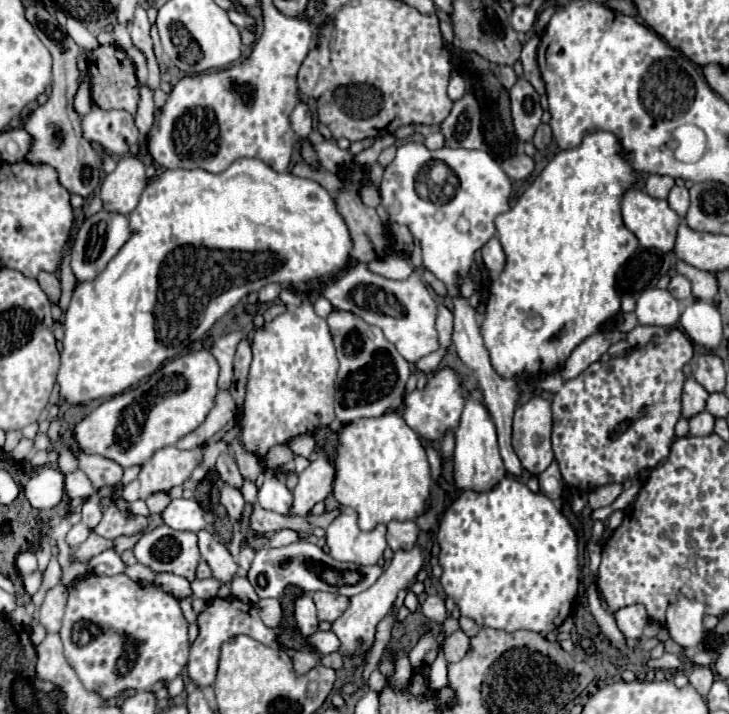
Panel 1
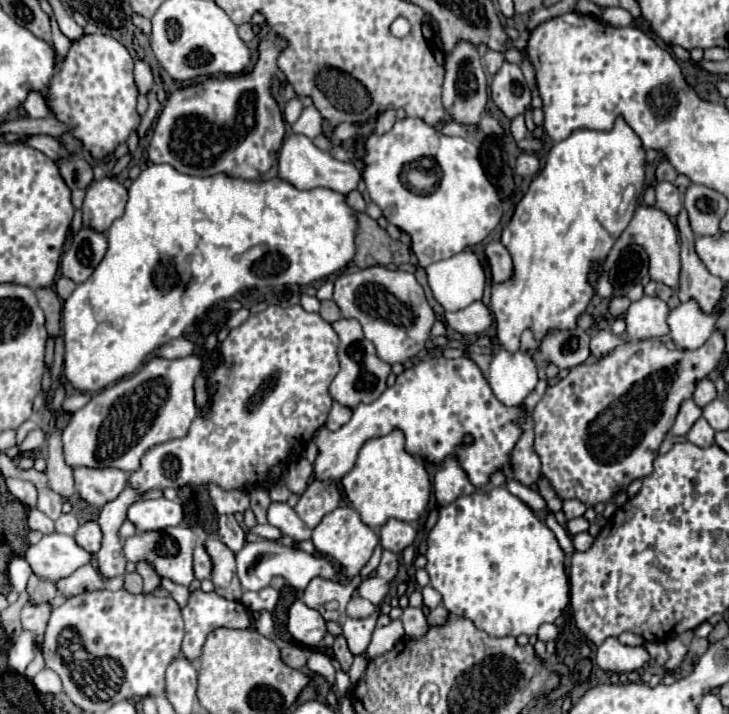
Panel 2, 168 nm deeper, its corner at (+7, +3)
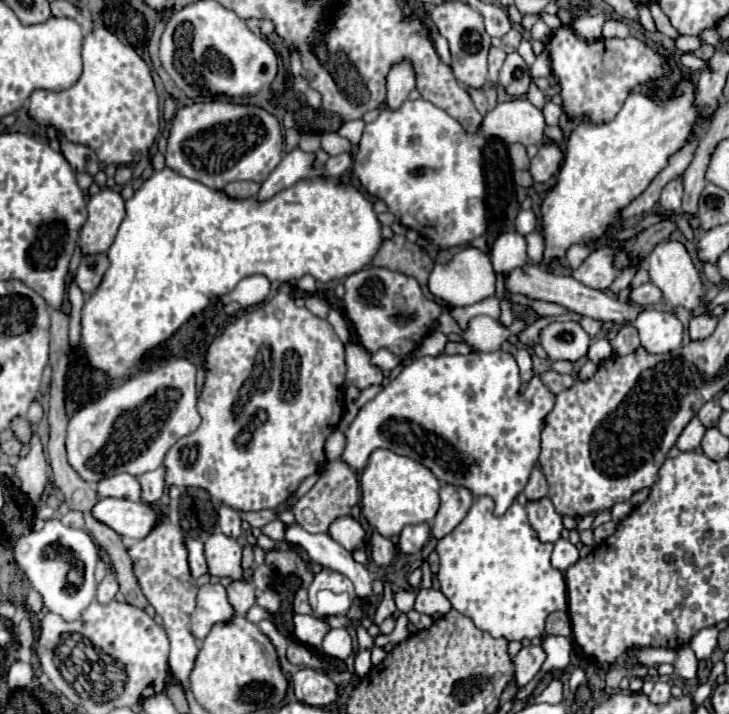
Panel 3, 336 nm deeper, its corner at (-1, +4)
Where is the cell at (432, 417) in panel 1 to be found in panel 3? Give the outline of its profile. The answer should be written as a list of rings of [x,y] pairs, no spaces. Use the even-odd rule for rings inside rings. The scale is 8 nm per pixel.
[[[508,351],[468,353],[468,355],[438,355],[420,357],[402,369],[372,401],[368,401],[350,423],[346,431],[346,449],[342,459],[356,471],[368,465],[374,449],[390,449],[398,455],[410,457],[428,467],[444,485],[464,487],[474,497],[488,495],[494,499],[494,515],[504,515],[506,509],[522,493],[540,455],[540,433],[546,427],[546,415],[554,407],[556,395],[542,383],[536,373],[526,391],[522,391],[522,377],[518,363]]]

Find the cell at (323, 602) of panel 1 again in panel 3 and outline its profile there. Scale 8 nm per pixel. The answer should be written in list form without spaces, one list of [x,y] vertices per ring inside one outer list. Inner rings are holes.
[[[322,569],[320,573],[314,575],[314,581],[310,583],[308,587],[308,599],[310,599],[310,605],[314,607],[314,599],[316,599],[316,593],[320,589],[330,589],[334,593],[350,593],[354,597],[354,585],[350,583],[350,579],[346,579],[342,573],[338,571],[332,571],[332,569]]]

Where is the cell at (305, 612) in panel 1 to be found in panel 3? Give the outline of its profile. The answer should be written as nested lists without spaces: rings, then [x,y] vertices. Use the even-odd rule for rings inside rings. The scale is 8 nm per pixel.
[[[294,615],[294,637],[310,647],[320,647],[324,635],[330,631],[328,623],[312,615]]]

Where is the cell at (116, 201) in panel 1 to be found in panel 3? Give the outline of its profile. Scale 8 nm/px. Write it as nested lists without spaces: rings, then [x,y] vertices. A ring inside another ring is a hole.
[[[102,189],[88,201],[88,221],[80,231],[78,245],[82,255],[106,253],[118,233],[122,219],[126,217],[124,199],[112,189]]]

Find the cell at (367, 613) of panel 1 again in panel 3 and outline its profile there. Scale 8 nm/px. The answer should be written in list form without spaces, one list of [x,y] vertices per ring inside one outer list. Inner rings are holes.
[[[374,531],[368,539],[368,547],[370,547],[370,559],[376,565],[390,565],[392,557],[394,557],[394,543],[386,537],[382,537],[378,531]]]

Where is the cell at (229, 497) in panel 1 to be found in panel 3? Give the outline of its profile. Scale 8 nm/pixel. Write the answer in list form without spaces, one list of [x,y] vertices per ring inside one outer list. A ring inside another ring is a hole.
[[[222,505],[218,509],[218,527],[220,527],[220,531],[224,535],[236,539],[242,533],[240,523],[242,523],[242,519],[240,519],[240,513],[238,511],[234,511],[234,509],[226,507],[226,505]]]

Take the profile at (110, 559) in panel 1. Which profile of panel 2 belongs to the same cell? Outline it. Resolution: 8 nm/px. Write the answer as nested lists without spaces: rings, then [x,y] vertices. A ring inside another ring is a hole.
[[[58,532],[44,536],[38,544],[30,546],[26,558],[32,570],[42,580],[50,582],[56,582],[58,578],[72,574],[76,568],[92,562],[92,554],[76,546],[74,538]]]

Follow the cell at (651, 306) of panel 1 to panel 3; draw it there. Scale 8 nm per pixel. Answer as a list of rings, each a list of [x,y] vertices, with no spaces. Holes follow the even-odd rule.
[[[646,309],[634,321],[634,327],[640,331],[642,347],[648,353],[670,353],[682,345],[684,325],[678,317],[654,309]]]

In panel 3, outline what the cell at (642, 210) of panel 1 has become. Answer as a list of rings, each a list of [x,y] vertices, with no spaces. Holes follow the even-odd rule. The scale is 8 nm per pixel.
[[[664,241],[654,247],[654,251],[648,257],[648,275],[650,281],[662,291],[664,301],[668,301],[674,307],[684,307],[688,311],[698,311],[704,299],[704,285],[700,281],[700,273],[696,271],[686,247],[678,241]]]

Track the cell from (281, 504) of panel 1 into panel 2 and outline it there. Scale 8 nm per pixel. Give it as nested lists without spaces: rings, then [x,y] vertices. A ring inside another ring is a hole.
[[[270,502],[266,516],[268,524],[280,528],[286,536],[294,540],[308,540],[312,534],[312,530],[306,524],[302,524],[302,518],[286,502]]]

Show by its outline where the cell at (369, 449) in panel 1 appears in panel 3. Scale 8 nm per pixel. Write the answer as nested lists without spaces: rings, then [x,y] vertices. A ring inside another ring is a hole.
[[[376,449],[360,475],[362,515],[382,537],[398,537],[406,525],[428,523],[440,505],[440,481],[422,463],[396,455],[388,449]]]

